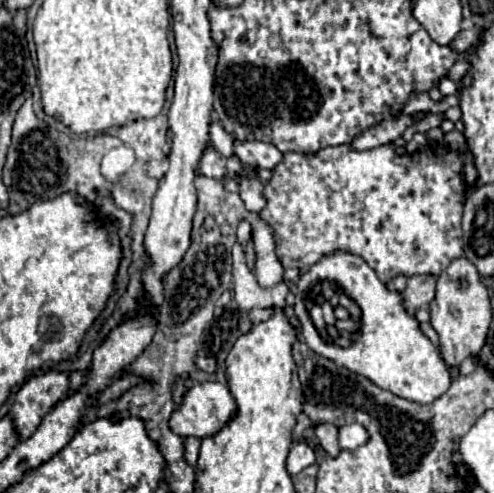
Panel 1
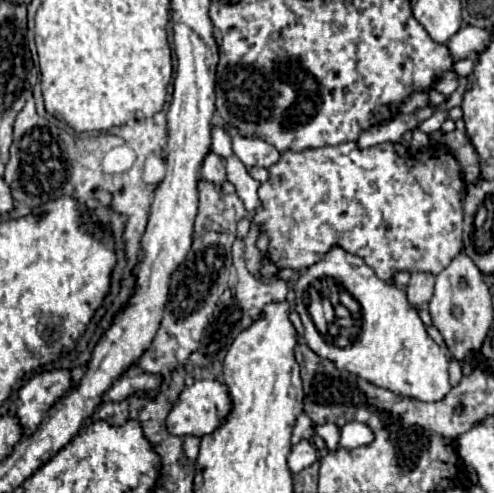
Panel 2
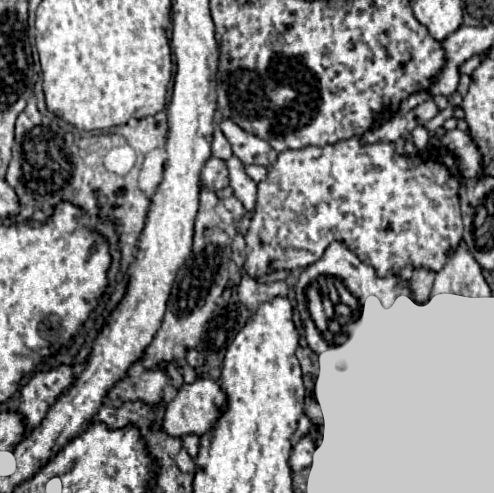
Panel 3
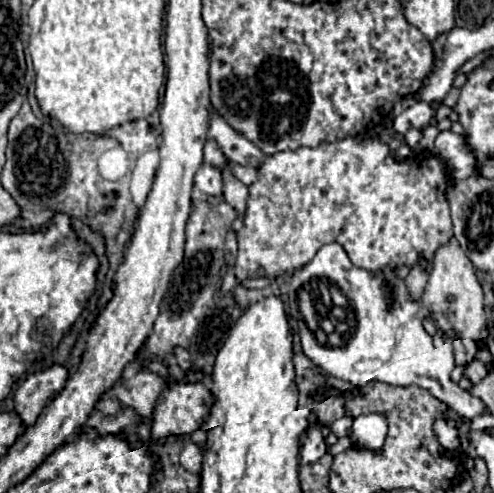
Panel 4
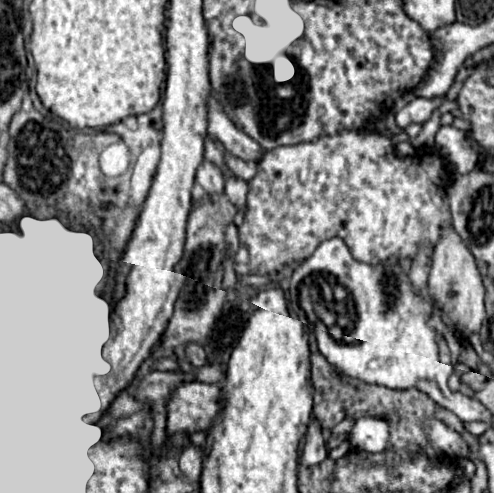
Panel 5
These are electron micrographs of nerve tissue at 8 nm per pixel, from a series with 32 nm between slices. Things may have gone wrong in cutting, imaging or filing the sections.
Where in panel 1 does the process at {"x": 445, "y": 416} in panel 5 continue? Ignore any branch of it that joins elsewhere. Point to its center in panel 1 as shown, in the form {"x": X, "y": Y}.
{"x": 490, "y": 449}

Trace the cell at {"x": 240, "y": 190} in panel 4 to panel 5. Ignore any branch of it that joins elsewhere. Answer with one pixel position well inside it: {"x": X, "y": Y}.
{"x": 236, "y": 190}

